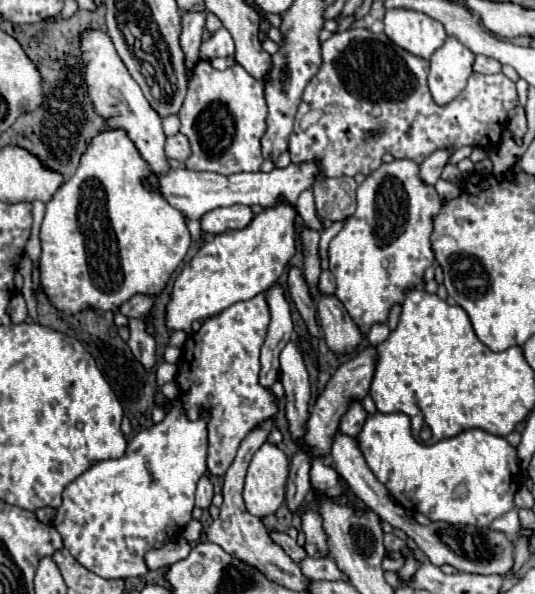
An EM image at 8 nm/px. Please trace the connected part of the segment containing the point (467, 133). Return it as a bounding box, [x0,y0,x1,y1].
[289,27,519,181]

